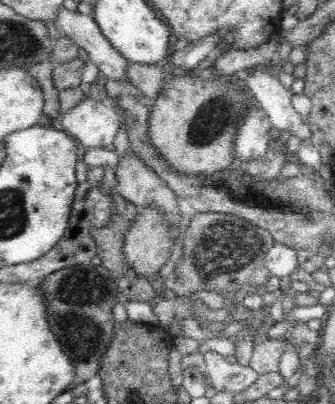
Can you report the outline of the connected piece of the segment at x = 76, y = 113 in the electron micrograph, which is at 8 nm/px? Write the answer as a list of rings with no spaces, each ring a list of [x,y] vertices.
[[[84,98],[75,108],[71,108],[67,115],[63,115],[60,121],[58,122],[60,129],[75,139],[84,151],[87,149],[106,148],[109,144],[112,144],[117,136],[122,118],[109,103],[95,100],[94,98]]]

